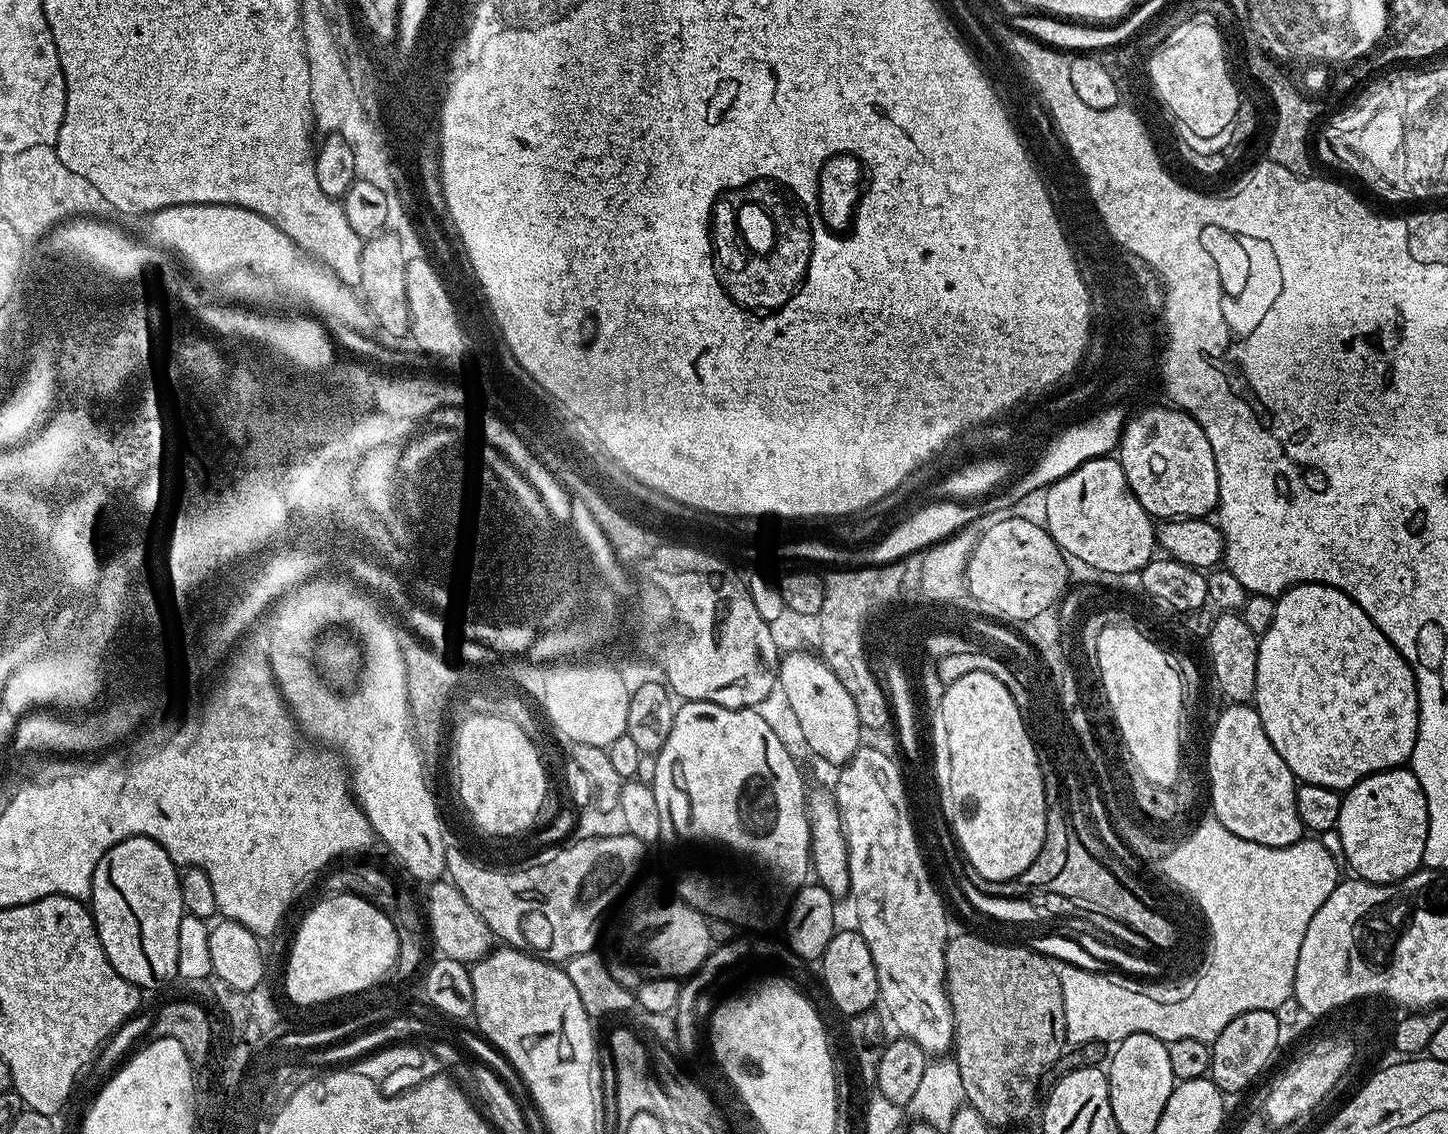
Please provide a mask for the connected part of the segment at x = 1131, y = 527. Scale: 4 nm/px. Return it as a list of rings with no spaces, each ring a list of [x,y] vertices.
[[[1111,455],[1095,456],[1090,462],[1078,466],[1078,470],[1054,482],[1044,494],[1046,496],[1044,524],[1061,552],[1074,554],[1098,570],[1113,571],[1114,574],[1139,573],[1141,568],[1145,568],[1154,559],[1155,552],[1152,551],[1157,551],[1158,548],[1157,525],[1142,506],[1142,502],[1138,502],[1138,498],[1130,490],[1119,459]]]

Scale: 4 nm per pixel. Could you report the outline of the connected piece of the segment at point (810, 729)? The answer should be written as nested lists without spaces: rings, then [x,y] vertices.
[[[789,651],[781,659],[778,673],[779,691],[784,693],[794,708],[808,743],[809,753],[828,764],[843,766],[862,747],[862,725],[858,718],[858,709],[854,706],[854,698],[850,698],[846,686],[838,682],[834,670],[830,670],[830,666],[824,663],[819,655],[811,656],[808,652],[796,651]]]

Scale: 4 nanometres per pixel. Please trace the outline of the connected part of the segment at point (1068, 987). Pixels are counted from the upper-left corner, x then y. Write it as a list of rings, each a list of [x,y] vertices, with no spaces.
[[[1207,818],[1168,857],[1164,860],[1164,872],[1173,880],[1171,882],[1177,889],[1190,891],[1199,897],[1200,902],[1204,906],[1204,911],[1208,912],[1208,917],[1212,921],[1212,929],[1216,934],[1216,949],[1213,953],[1213,960],[1210,961],[1209,968],[1202,968],[1195,973],[1197,984],[1194,986],[1192,995],[1188,995],[1187,1000],[1174,1003],[1171,998],[1155,1000],[1146,989],[1127,988],[1124,984],[1115,984],[1108,976],[1099,976],[1096,972],[1076,972],[1072,976],[1071,982],[1065,983],[1064,986],[1064,1034],[1069,1045],[1072,1044],[1092,1044],[1095,1040],[1101,1040],[1104,1044],[1115,1046],[1120,1041],[1125,1040],[1131,1032],[1149,1032],[1152,1036],[1156,1036],[1162,1041],[1177,1040],[1178,1038],[1198,1038],[1199,1040],[1207,1040],[1209,1042],[1216,1040],[1218,1034],[1222,1034],[1222,1030],[1226,1030],[1226,1026],[1230,1026],[1230,1022],[1234,1022],[1234,1018],[1238,1014],[1242,1014],[1246,1010],[1274,1010],[1278,1006],[1282,1006],[1282,1002],[1286,1002],[1293,995],[1292,987],[1294,986],[1294,978],[1296,977],[1296,967],[1298,966],[1298,950],[1302,950],[1302,938],[1306,938],[1306,926],[1310,926],[1310,918],[1314,918],[1314,914],[1318,914],[1318,906],[1322,906],[1322,902],[1326,902],[1326,898],[1330,898],[1330,894],[1336,889],[1337,884],[1342,879],[1342,873],[1338,865],[1337,857],[1330,854],[1330,850],[1326,850],[1326,846],[1322,846],[1319,839],[1301,838],[1296,844],[1291,844],[1285,848],[1271,848],[1270,846],[1262,846],[1258,842],[1250,842],[1246,838],[1238,838],[1238,834],[1230,834],[1230,830],[1226,830],[1226,826],[1222,826],[1214,818]]]

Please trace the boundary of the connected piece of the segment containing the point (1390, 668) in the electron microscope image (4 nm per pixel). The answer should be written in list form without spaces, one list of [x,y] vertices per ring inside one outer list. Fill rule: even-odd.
[[[1296,584],[1293,588],[1287,588],[1275,603],[1273,621],[1270,622],[1269,629],[1259,637],[1258,678],[1254,707],[1262,718],[1266,738],[1270,738],[1274,750],[1282,754],[1282,762],[1286,762],[1286,766],[1297,781],[1347,790],[1353,788],[1362,778],[1373,776],[1375,772],[1384,772],[1387,768],[1407,765],[1411,761],[1418,734],[1420,703],[1416,693],[1416,675],[1412,672],[1411,666],[1404,661],[1400,651],[1388,641],[1386,634],[1382,634],[1382,630],[1378,630],[1378,626],[1362,610],[1362,606],[1358,606],[1345,592],[1331,588],[1329,584]]]

